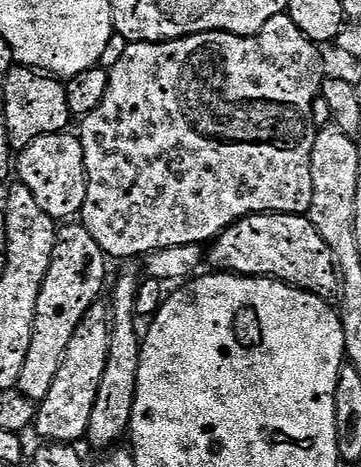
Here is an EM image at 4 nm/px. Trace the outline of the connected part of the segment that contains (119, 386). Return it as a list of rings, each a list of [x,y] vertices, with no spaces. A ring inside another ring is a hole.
[[[123,276],[115,284],[115,304],[113,303],[113,323],[111,326],[111,346],[109,362],[105,368],[105,378],[101,380],[101,390],[97,390],[97,406],[93,408],[93,418],[89,424],[86,439],[95,448],[111,450],[128,435],[133,418],[133,402],[137,394],[137,370],[141,366],[140,333],[135,333],[135,296],[140,281],[131,276]]]

